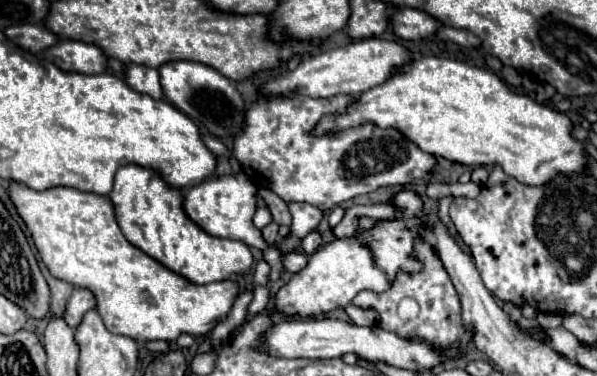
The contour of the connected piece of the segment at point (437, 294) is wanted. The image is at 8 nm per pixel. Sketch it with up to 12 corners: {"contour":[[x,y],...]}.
{"contour":[[419,235],[417,273],[383,291],[359,291],[379,327],[441,351],[467,345],[459,295]]}

